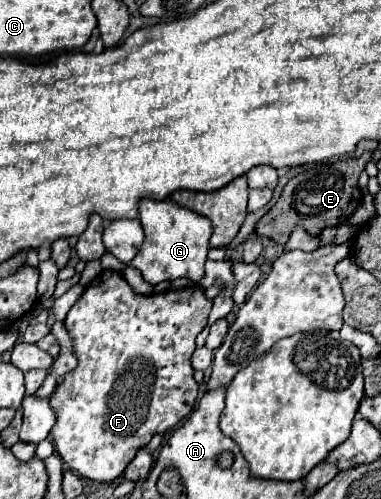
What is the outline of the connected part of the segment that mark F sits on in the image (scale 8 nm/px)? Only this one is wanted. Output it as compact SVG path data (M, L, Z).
M103 270L85 288L65 318L79 364L63 378L63 384L57 386L53 396L57 424L51 430L51 440L71 470L95 482L113 482L125 472L139 448L193 412L199 384L193 380L191 354L195 352L197 334L207 326L211 302L203 294L203 288L195 284L159 294L137 294L125 282L123 274L115 270Z

